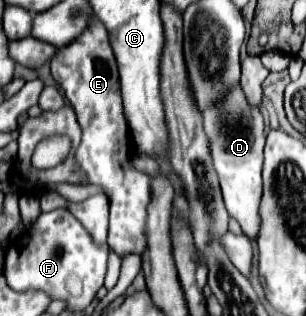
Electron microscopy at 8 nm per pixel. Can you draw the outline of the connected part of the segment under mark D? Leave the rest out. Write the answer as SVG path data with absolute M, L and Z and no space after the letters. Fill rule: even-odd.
M235 86L229 92L229 96L219 104L219 108L203 112L203 122L211 142L213 166L219 174L227 212L231 218L235 218L241 224L245 236L249 236L251 240L257 240L257 230L261 228L259 202L263 194L263 184L261 184L263 146L265 146L263 116L257 108L251 108L247 104L241 86Z

